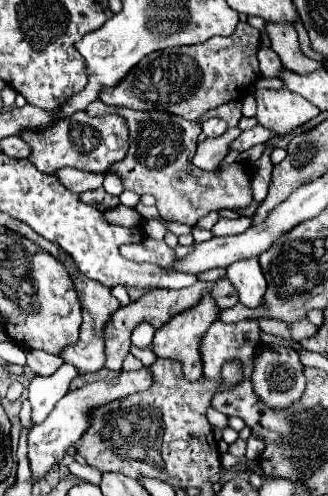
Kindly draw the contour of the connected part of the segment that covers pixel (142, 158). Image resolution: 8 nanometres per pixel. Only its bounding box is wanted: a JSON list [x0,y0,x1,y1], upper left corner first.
[89,100,253,226]

